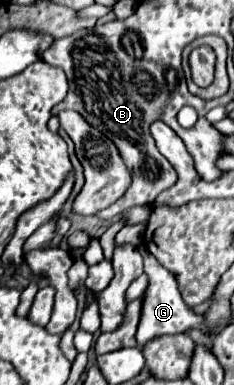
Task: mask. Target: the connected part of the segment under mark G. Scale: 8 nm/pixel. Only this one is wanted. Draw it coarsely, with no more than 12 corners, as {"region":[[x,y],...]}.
{"region":[[144,245],[148,289],[142,297],[138,347],[202,329],[180,297],[176,277]]}

